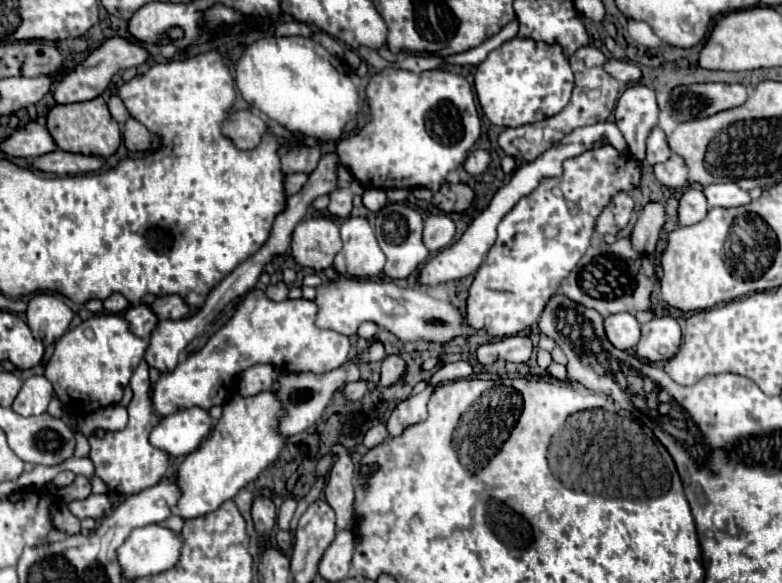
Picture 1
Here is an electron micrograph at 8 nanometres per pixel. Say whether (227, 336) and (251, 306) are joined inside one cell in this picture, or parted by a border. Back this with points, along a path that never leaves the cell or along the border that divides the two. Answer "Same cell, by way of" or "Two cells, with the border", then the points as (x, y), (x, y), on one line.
Same cell, by way of (238, 324)

